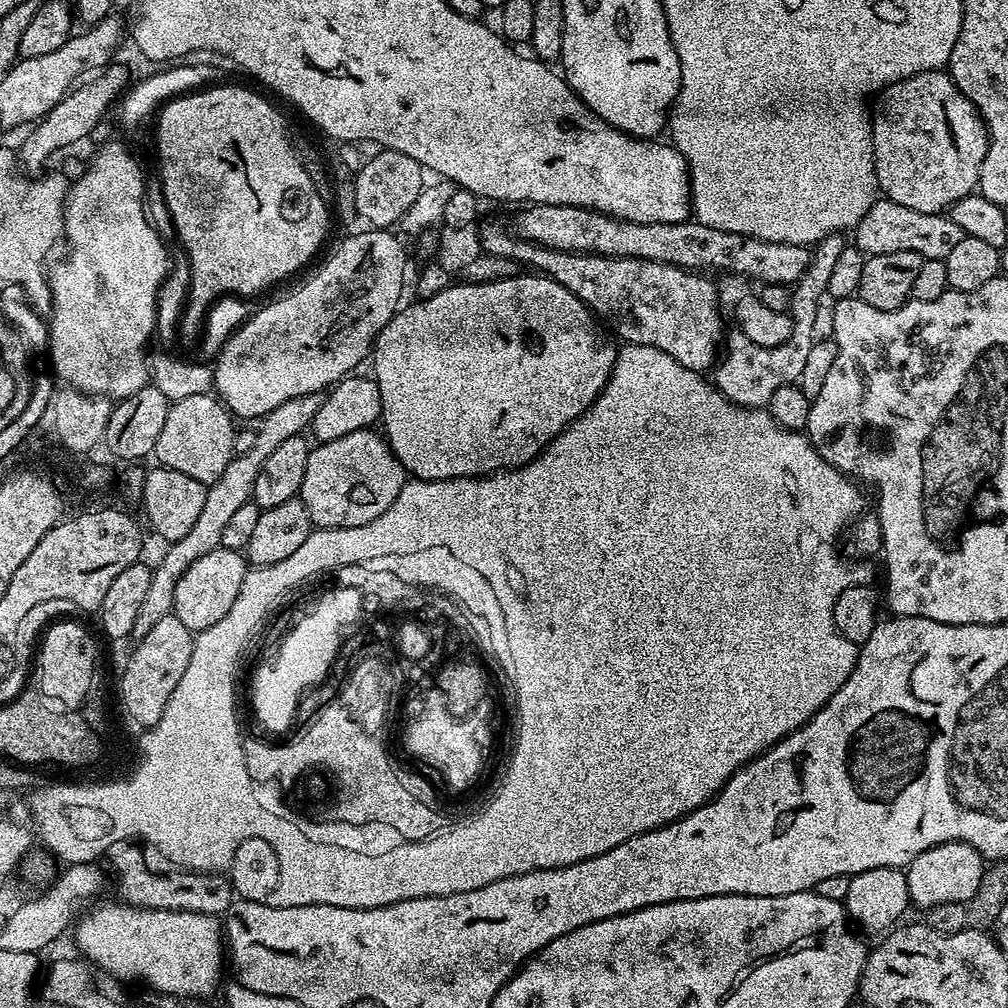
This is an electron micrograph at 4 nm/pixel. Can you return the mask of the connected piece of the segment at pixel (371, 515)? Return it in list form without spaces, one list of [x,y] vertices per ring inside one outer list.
[[[363,428],[354,430],[354,434],[346,434],[343,438],[334,438],[334,442],[316,444],[309,451],[306,478],[302,478],[298,498],[306,506],[317,529],[366,526],[366,522],[374,522],[374,518],[381,516],[389,508],[390,502],[398,498],[405,479],[402,462],[398,462],[398,458],[392,453],[387,439],[379,431]]]

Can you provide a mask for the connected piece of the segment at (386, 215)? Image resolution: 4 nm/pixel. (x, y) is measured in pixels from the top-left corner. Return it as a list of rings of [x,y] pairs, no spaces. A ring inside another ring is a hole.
[[[377,151],[377,156],[368,156],[364,165],[355,173],[356,189],[354,190],[354,202],[356,203],[356,215],[361,221],[369,220],[371,227],[376,230],[388,230],[401,219],[407,217],[410,206],[420,196],[420,191],[426,186],[426,169],[410,154]]]

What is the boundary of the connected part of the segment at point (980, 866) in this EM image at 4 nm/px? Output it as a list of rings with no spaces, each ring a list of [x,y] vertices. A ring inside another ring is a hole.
[[[946,842],[934,846],[930,850],[926,850],[922,854],[918,854],[914,858],[914,862],[908,865],[906,871],[908,874],[908,899],[913,905],[916,904],[921,910],[927,910],[936,906],[942,906],[948,902],[962,904],[970,898],[974,898],[978,886],[982,882],[982,874],[986,867],[986,861],[978,850],[974,850],[974,846],[963,844],[963,842]]]

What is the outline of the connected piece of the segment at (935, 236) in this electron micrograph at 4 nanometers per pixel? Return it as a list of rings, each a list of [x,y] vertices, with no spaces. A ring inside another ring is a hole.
[[[880,198],[872,204],[863,216],[862,222],[856,225],[854,235],[855,247],[866,256],[914,252],[923,261],[944,261],[965,234],[946,214],[922,214],[921,211],[910,210],[909,207],[901,206],[893,200]]]

